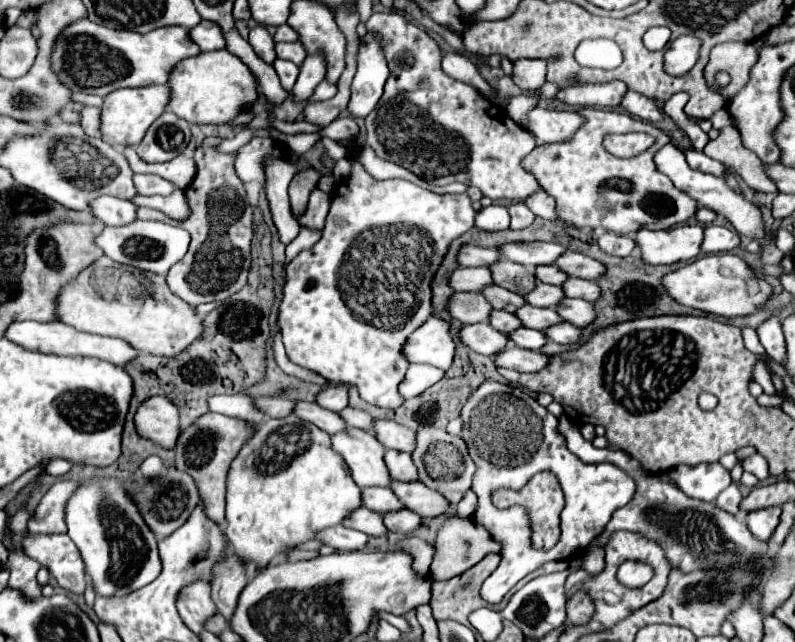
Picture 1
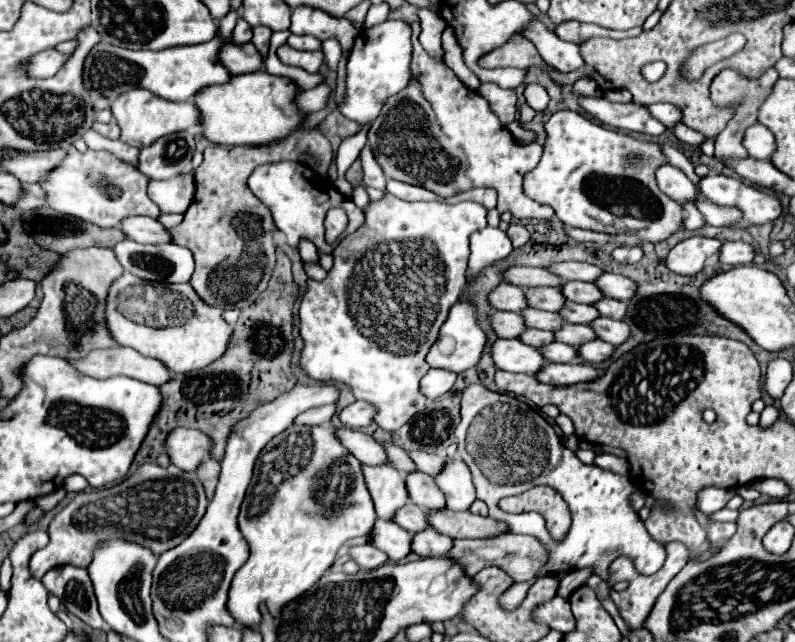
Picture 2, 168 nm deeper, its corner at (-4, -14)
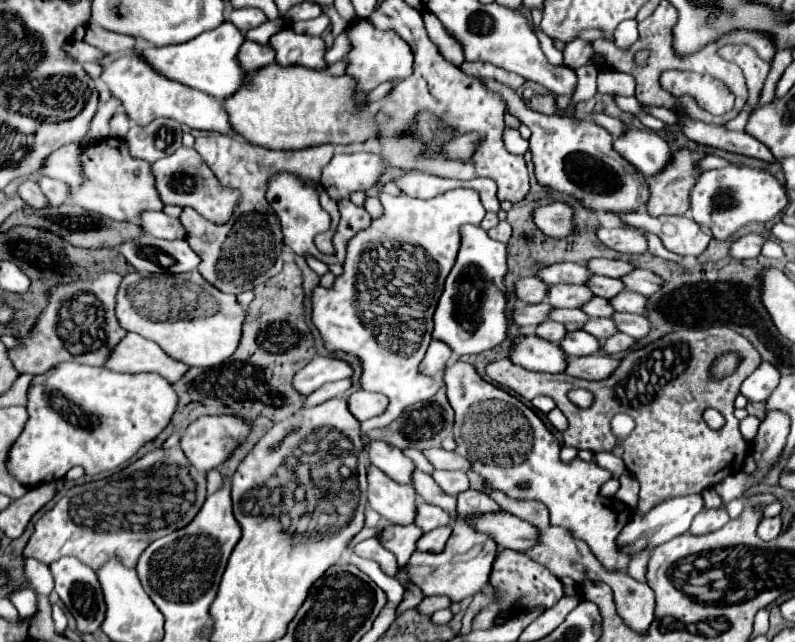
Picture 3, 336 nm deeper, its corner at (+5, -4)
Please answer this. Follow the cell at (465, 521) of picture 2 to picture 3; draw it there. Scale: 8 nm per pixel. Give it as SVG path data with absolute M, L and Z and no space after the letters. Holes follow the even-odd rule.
M508 512L484 514L484 518L472 518L472 522L476 522L476 530L492 534L502 548L526 552L538 544L538 528Z

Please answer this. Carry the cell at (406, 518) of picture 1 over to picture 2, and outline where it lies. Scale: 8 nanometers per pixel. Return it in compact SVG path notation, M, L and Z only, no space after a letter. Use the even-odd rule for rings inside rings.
M427 528L423 532L417 532L411 540L411 550L421 556L421 558L427 558L427 556L441 556L445 554L449 548L451 548L451 542L453 538L449 536L443 536L439 534L437 530L433 528Z

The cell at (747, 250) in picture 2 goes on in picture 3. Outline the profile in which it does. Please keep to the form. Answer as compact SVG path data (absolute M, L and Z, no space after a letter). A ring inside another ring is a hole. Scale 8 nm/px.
M746 234L746 236L738 238L736 242L732 242L730 254L738 260L756 258L756 256L760 256L764 242L766 242L766 236L762 236L762 234Z

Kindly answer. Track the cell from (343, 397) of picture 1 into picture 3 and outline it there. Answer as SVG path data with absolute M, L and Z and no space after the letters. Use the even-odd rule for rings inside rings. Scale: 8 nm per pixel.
M358 390L348 398L348 406L352 410L352 414L364 422L370 420L374 416L380 416L386 412L388 408L388 398L384 394L374 394L374 392L366 392L366 390Z

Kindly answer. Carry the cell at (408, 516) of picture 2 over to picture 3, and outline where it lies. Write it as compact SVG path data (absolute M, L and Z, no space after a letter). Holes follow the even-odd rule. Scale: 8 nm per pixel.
M420 502L418 504L418 514L416 514L416 526L420 526L424 532L430 532L434 528L440 526L448 526L452 522L452 516L448 512L444 512L438 506Z

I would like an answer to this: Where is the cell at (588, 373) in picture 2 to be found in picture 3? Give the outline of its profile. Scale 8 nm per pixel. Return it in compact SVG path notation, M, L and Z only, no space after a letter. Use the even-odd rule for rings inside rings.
M592 354L588 358L568 358L566 374L584 380L606 380L618 368L618 364L618 358L606 354Z

